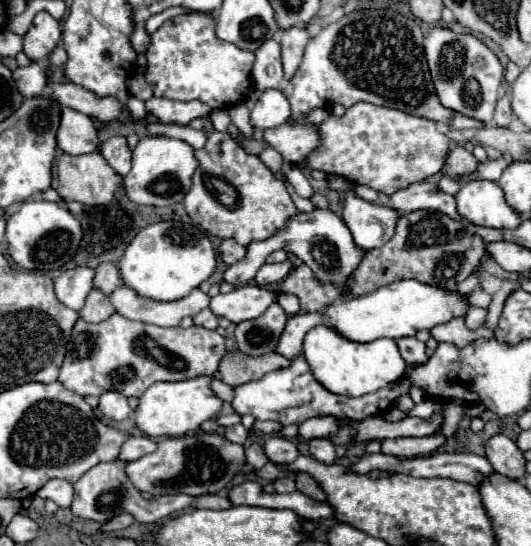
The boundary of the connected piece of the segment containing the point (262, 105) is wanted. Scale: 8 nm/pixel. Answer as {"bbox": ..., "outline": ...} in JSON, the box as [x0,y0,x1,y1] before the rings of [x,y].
{"bbox":[250,90,290,130],"outline":[[[266,90],[260,100],[256,102],[254,110],[250,112],[252,126],[258,126],[262,130],[280,126],[290,120],[290,102],[280,90]]]}

